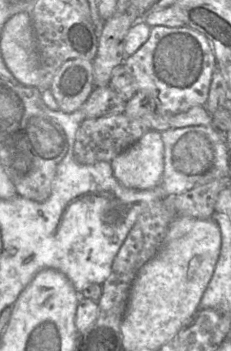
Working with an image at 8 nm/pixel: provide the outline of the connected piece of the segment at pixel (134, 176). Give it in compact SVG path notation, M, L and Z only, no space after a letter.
M148 131L110 164L114 176L123 186L140 190L156 187L164 170L161 132Z

